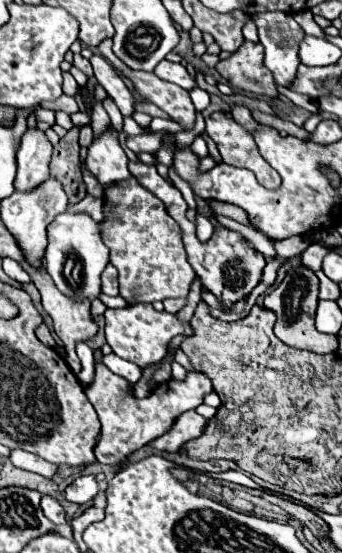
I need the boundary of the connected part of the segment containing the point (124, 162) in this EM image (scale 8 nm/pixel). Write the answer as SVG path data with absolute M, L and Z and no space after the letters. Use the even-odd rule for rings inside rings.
M113 125L93 137L93 143L87 147L87 151L87 169L103 187L133 177L129 171L129 157L125 155L119 143L119 131L113 129Z

